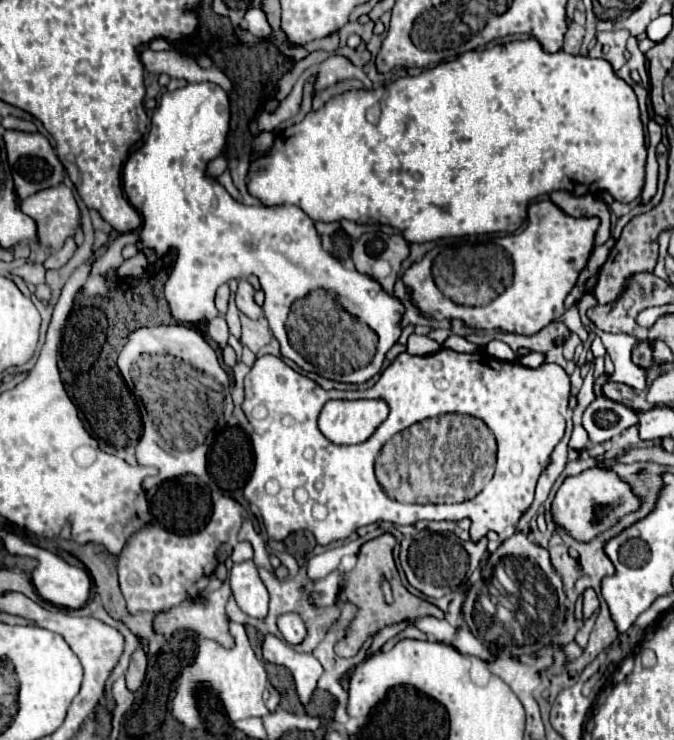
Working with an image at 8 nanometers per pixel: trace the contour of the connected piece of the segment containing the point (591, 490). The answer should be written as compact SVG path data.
M588 468L582 470L576 476L564 478L562 486L558 488L552 508L550 508L550 518L556 524L556 528L564 530L578 542L590 542L598 534L610 530L616 526L624 516L636 512L642 504L642 498L634 494L628 482L624 482L614 470L610 468Z

